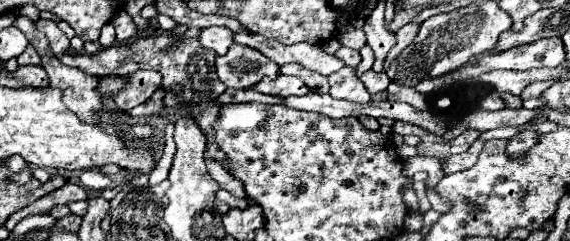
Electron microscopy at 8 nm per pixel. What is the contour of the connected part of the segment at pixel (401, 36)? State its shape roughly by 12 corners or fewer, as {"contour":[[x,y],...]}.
{"contour":[[407,23],[395,33],[397,43],[385,57],[384,71],[397,59],[419,31],[419,25]]}

